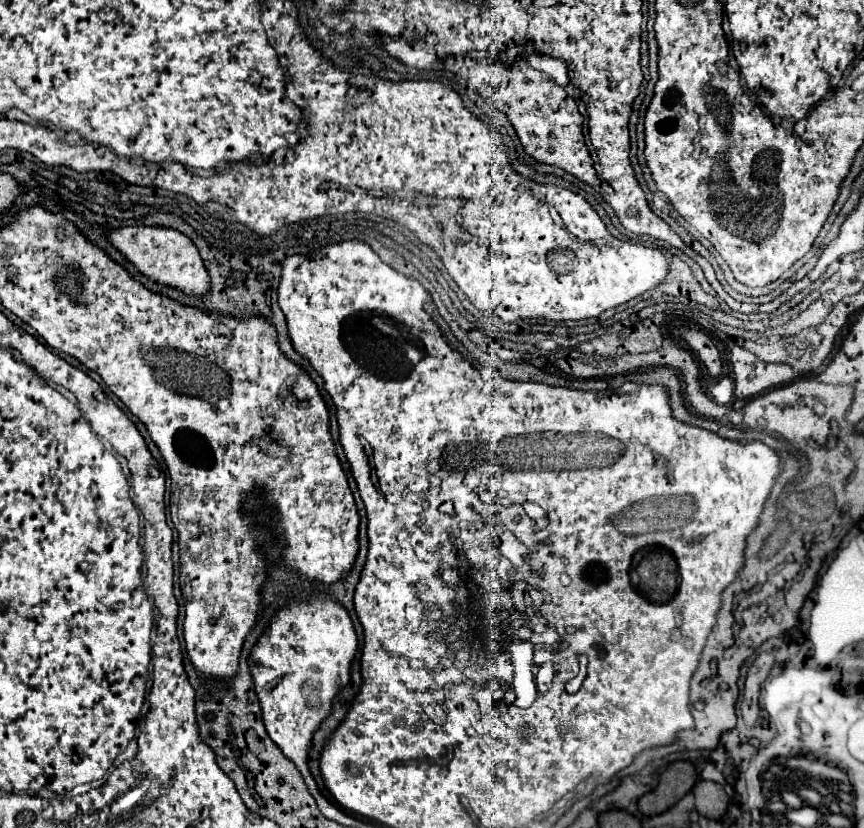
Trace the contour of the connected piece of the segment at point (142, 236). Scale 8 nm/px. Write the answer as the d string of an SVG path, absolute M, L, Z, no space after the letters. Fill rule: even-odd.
M122 227L110 233L112 245L122 251L140 273L156 283L166 283L186 293L206 293L210 287L210 277L202 263L196 245L184 233L168 227Z

